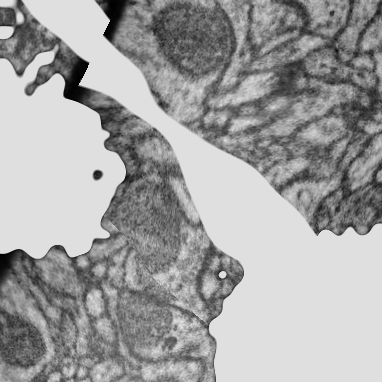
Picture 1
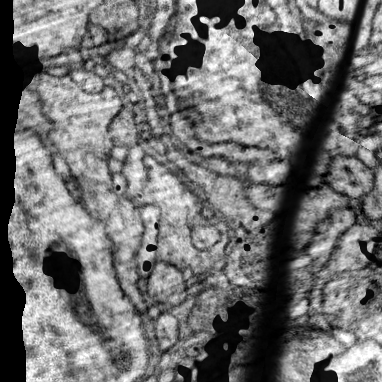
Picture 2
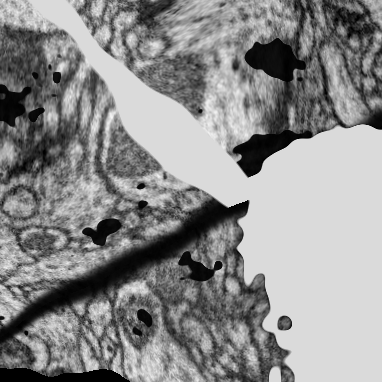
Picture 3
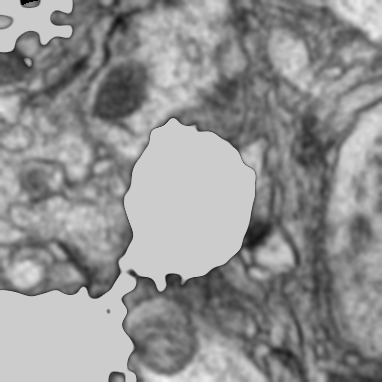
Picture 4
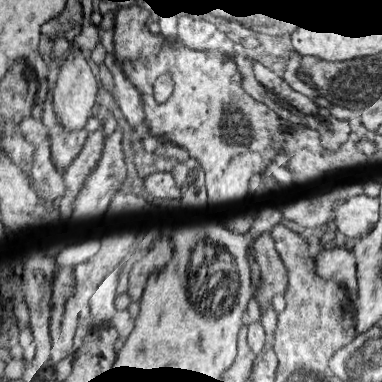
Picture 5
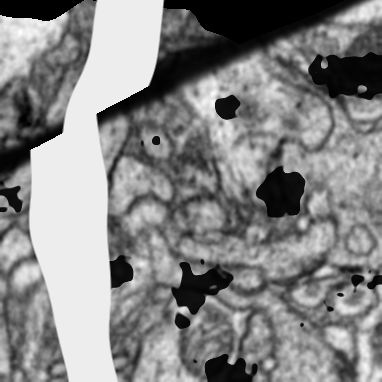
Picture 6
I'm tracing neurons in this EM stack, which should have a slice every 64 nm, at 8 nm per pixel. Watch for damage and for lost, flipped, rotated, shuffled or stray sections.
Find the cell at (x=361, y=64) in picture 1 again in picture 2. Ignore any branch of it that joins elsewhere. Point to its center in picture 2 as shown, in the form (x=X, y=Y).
(x=374, y=82)

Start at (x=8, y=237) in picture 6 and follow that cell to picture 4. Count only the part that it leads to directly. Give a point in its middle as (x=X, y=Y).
(x=272, y=250)

